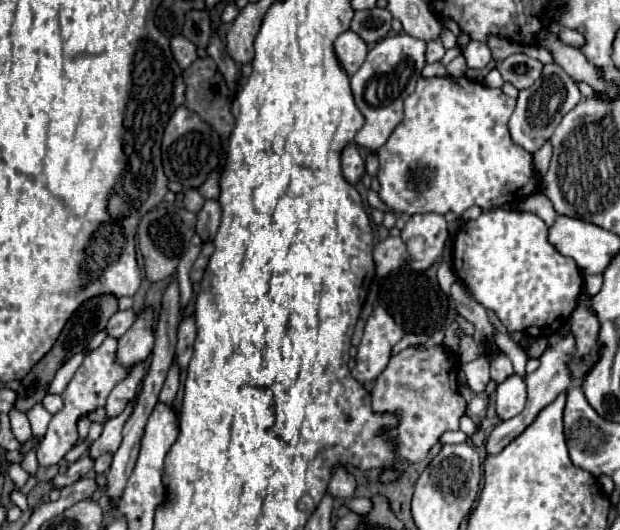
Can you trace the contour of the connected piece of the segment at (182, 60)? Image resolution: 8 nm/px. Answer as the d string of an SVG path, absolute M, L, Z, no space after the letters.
M177 35L171 39L171 51L181 69L187 69L197 59L197 47L183 35Z

